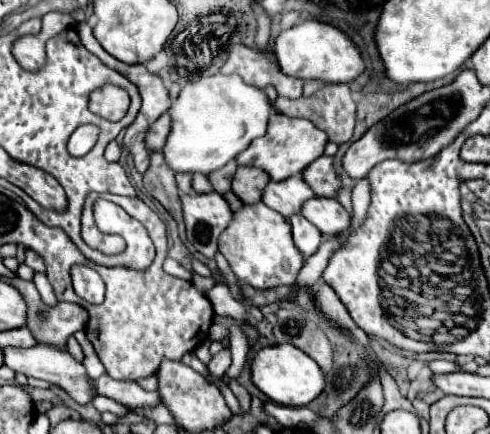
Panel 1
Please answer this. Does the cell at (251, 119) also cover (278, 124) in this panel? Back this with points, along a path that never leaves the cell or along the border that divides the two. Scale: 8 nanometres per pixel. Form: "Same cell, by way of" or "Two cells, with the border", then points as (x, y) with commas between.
Two cells, with the border (235, 159), (237, 154), (247, 149), (255, 138), (265, 135), (269, 116), (273, 110)

